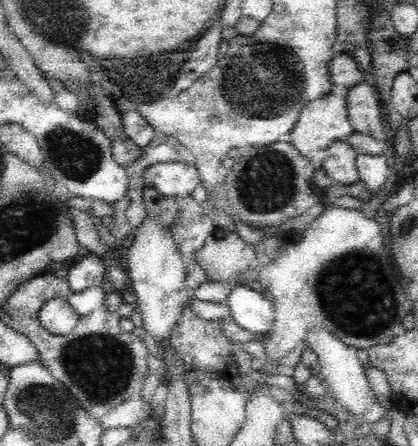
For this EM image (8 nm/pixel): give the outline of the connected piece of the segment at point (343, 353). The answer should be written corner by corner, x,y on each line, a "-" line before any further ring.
315,324
308,328
308,334
306,334
303,345
306,345
317,354
317,363
320,365
322,377
326,379
326,383
330,387
330,396
346,408
348,413
372,424
378,423
380,419
387,415
389,406
382,403
379,404
375,399
375,394
369,387
365,374
366,368
359,361
358,354
354,348
350,350
347,344
344,344
327,328
316,326

